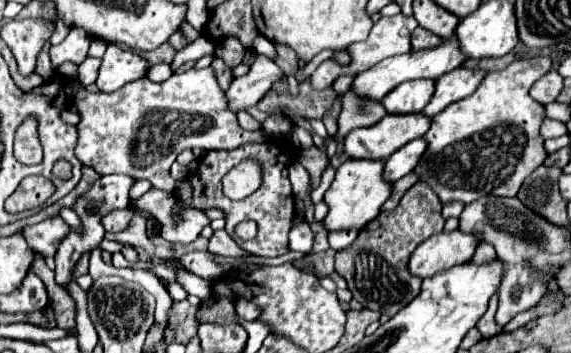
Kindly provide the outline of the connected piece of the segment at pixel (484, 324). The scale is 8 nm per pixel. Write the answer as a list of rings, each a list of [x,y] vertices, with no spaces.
[[[497,293],[491,297],[485,315],[477,321],[477,329],[481,331],[483,337],[495,337],[495,335],[499,335],[499,333],[503,331],[497,323],[493,323],[493,321],[495,321],[495,319],[493,319],[493,317],[495,317],[495,311],[497,311]]]

